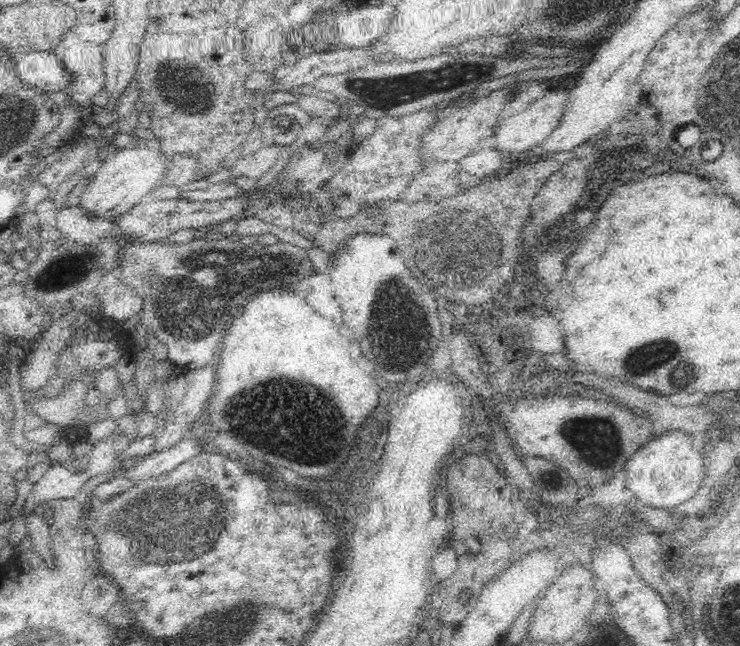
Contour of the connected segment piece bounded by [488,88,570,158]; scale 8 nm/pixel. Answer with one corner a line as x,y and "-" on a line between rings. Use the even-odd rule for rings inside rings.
562,88
548,90
542,98
535,100
523,112
502,120
496,126
494,137
488,142
489,146
496,150
502,150
504,154
514,158
522,155
523,151
529,150
532,146
541,144
551,136
554,128
559,125
566,101
570,98
568,92

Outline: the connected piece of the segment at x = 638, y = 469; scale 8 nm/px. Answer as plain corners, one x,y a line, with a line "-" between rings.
672,430
664,432
662,436
640,448
636,454
632,454
624,470
626,487
636,500
640,498
652,508
674,508
692,498
698,490
698,486
694,488
694,484
704,476
704,458
702,452
694,448
694,440
688,434

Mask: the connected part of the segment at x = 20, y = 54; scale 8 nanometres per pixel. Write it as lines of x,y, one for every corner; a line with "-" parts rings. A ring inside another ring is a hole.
11,50
18,78
40,91
65,92
73,76
62,69
60,60
52,52

